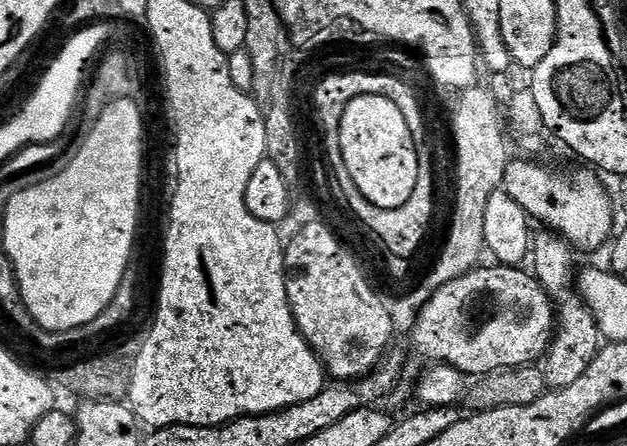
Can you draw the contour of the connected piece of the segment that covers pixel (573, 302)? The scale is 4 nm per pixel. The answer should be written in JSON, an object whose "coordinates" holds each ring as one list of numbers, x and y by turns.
{"coordinates":[[542,230,532,240,533,275,543,290,554,301,554,307,560,313,560,327,556,332,556,339,551,343,544,357,544,371,546,387,550,390,559,390,572,386,592,366,598,357,598,349,603,347,604,337,598,329,594,311,582,301,576,287,576,269,579,253,557,232]]}

